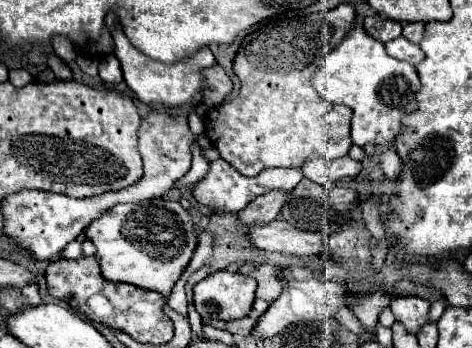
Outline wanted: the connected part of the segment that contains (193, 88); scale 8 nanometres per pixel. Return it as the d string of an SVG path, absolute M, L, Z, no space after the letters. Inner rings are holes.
M119 26L113 30L113 44L115 44L115 56L121 62L121 70L127 86L135 92L135 96L143 104L151 108L157 108L157 106L181 108L181 106L195 104L197 94L201 96L203 84L205 84L201 70L211 68L215 64L215 56L211 54L209 48L201 48L197 56L191 56L191 60L183 60L179 64L159 64L157 60L151 60L143 56L139 50L135 50Z

